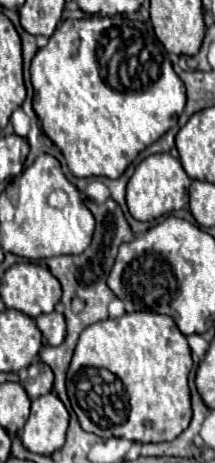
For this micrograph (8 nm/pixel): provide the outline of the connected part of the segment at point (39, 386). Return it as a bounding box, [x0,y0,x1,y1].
[24,358,54,400]

